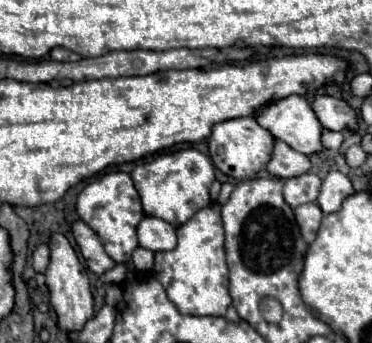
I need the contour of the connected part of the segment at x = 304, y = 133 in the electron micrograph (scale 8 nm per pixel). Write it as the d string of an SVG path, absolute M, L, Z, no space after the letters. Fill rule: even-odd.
M287 96L271 102L255 118L277 140L283 140L297 152L313 154L323 150L323 126L303 96Z

